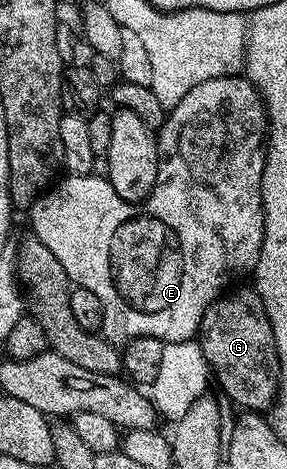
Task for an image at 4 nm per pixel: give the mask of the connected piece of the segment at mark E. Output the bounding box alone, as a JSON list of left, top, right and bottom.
[30,75,268,344]

